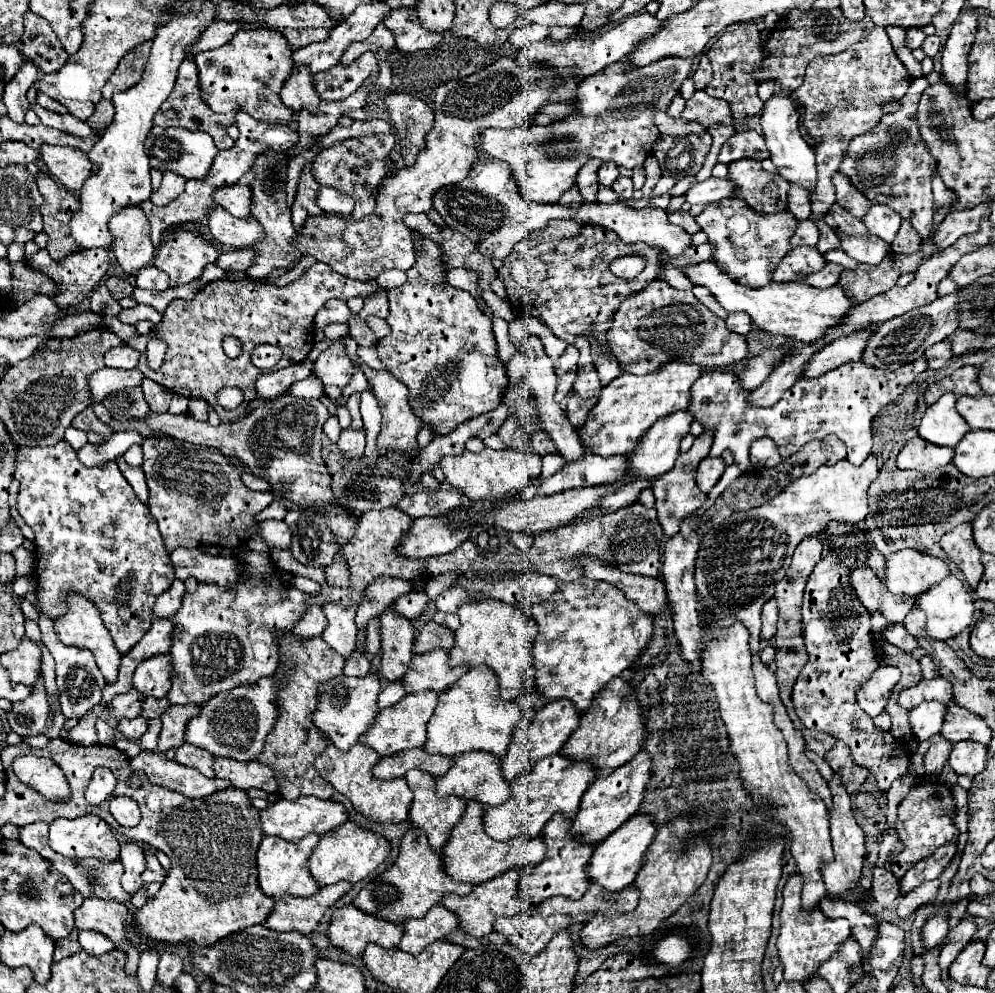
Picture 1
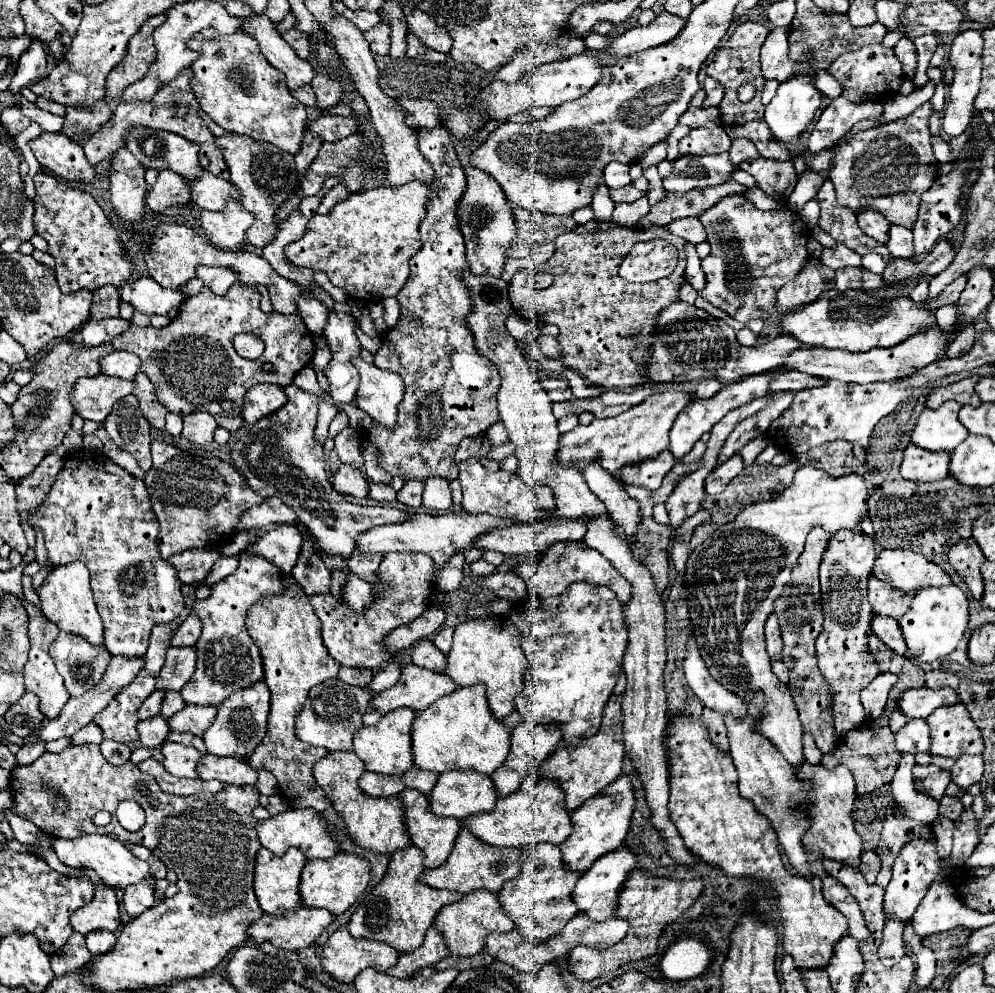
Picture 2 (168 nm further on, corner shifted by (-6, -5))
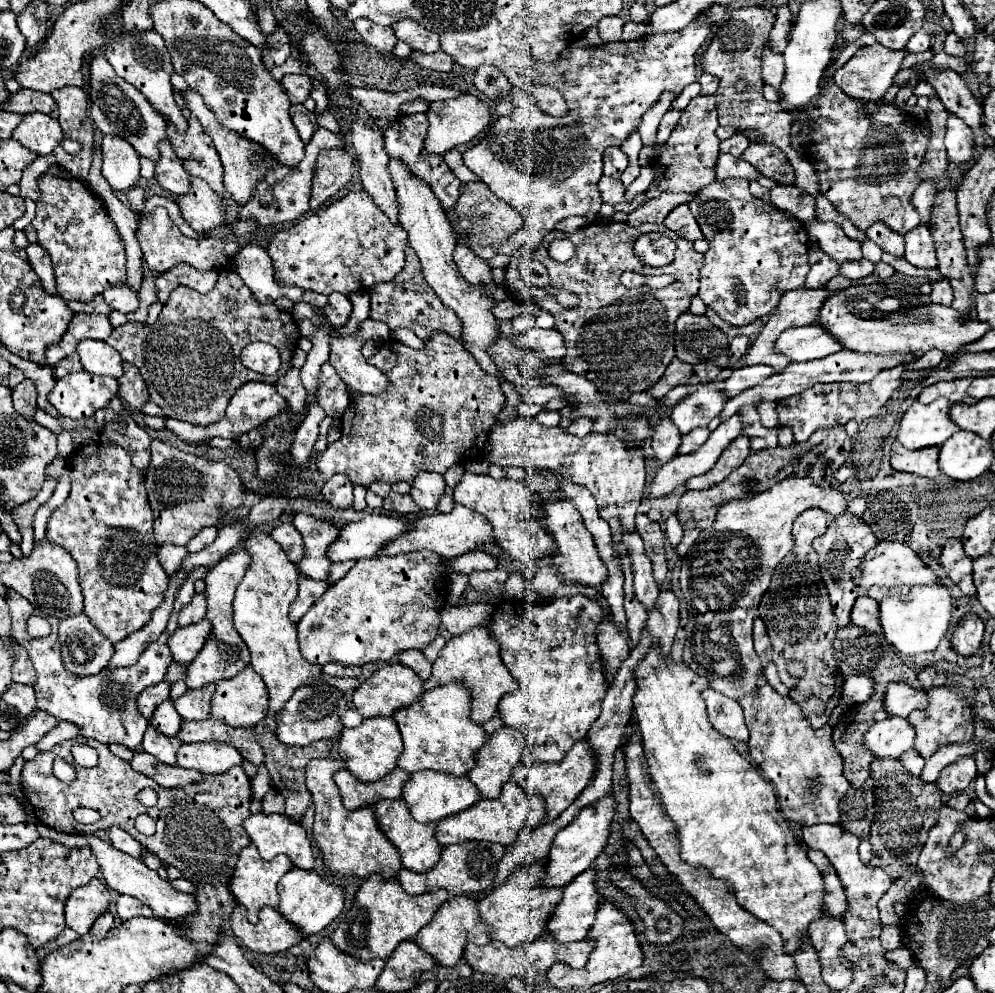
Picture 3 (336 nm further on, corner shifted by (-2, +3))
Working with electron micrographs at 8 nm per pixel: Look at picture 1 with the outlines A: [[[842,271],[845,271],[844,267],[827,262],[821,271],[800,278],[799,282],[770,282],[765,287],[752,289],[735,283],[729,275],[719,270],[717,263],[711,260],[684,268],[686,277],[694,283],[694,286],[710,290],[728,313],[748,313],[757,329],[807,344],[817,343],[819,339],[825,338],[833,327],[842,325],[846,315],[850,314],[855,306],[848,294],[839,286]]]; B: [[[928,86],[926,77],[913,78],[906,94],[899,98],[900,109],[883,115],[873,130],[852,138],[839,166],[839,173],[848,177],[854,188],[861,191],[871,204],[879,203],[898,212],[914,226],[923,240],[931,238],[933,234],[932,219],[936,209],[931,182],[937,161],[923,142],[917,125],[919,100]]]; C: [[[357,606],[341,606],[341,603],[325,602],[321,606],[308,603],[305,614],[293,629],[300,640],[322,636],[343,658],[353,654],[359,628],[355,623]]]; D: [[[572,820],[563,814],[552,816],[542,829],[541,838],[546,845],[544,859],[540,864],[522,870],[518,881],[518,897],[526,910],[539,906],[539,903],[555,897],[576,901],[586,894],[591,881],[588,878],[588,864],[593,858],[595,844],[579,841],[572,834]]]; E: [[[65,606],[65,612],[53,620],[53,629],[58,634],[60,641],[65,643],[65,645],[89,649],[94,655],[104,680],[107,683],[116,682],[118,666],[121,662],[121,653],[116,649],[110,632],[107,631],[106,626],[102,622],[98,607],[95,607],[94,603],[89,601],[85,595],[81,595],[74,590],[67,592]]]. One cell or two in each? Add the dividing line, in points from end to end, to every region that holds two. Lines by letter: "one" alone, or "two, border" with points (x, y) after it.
A: two, border (799, 282), (806, 282), (818, 288), (838, 284)
B: one
C: two, border (321, 606), (320, 608), (326, 619), (326, 626), (321, 632), (322, 635)
D: one
E: one

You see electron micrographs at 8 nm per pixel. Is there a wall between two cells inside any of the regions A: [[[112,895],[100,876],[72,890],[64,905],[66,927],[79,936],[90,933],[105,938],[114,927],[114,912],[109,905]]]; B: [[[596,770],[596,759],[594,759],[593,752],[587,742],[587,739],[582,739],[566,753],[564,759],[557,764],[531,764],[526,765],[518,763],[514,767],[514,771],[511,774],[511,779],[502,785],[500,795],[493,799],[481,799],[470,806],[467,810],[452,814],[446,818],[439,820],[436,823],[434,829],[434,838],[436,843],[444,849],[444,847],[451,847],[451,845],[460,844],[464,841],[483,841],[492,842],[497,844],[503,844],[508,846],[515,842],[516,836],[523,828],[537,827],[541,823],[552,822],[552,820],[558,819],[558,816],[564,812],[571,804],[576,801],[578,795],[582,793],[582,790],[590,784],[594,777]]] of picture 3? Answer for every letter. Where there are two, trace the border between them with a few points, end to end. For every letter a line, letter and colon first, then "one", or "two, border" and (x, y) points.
A: two, border (110, 910), (105, 910), (93, 922), (89, 932)
B: two, border (510, 780), (517, 783), (528, 794), (539, 796), (543, 800), (545, 805), (543, 822)

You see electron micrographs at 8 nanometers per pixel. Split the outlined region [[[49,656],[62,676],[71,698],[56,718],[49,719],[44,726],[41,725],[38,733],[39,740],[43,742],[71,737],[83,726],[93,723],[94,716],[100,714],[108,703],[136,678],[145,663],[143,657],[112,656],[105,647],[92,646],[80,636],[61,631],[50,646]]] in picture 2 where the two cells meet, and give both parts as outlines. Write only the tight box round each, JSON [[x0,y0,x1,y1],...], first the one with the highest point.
[[49,631,112,697],[38,656,144,742]]

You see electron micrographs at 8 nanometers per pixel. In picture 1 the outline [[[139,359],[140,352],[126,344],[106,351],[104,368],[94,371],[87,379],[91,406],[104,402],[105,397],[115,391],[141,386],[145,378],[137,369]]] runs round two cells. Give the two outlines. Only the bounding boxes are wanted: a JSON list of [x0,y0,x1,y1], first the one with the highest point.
[[104,344,140,369],[87,367,144,406]]

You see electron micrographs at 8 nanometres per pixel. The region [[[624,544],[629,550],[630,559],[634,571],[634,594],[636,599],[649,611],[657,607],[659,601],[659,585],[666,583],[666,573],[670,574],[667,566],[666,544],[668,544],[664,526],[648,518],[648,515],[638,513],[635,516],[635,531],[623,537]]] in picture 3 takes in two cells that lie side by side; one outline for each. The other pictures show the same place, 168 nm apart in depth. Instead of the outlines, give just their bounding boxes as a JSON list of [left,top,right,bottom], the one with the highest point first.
[[635,513,668,585],[623,532,661,611]]

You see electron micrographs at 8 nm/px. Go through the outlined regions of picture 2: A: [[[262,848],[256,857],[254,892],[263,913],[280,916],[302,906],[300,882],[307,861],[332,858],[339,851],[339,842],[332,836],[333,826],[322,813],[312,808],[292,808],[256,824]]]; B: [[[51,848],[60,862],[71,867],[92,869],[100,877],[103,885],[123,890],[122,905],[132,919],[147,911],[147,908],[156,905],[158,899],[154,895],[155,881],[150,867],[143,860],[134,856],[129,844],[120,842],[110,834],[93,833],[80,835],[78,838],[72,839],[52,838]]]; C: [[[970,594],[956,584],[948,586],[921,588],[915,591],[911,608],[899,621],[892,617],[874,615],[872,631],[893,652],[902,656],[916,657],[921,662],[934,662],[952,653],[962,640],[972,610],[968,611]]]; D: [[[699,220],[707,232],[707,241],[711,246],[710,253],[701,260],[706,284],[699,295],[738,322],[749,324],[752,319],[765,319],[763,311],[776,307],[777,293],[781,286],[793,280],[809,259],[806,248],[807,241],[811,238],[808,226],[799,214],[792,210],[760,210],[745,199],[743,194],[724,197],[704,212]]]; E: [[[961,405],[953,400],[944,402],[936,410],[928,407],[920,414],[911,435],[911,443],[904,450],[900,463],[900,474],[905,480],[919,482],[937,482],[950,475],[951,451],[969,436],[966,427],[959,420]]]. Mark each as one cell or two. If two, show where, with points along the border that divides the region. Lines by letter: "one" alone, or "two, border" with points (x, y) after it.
A: two, border (262, 847), (277, 855), (281, 855), (291, 846), (294, 846), (305, 855), (307, 860)
B: two, border (154, 887), (150, 883), (151, 880), (146, 877), (136, 883), (128, 884), (122, 889)
C: two, border (899, 621), (899, 628), (903, 633), (908, 655)
D: one
E: two, border (911, 443), (931, 451), (947, 450), (950, 452)

